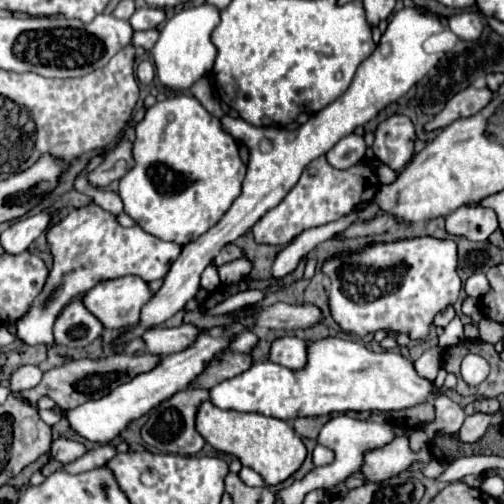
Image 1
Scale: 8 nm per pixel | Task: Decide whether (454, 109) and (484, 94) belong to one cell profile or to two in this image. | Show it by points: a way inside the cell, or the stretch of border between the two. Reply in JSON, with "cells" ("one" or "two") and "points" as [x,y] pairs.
{"cells":"one","points":[[466,97]]}

